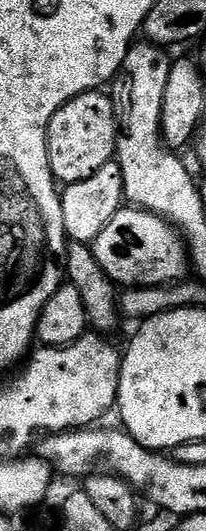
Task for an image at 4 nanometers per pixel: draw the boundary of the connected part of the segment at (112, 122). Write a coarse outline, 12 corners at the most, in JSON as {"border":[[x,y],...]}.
{"border":[[90,90],[46,128],[59,183],[88,180],[118,149],[113,97]]}

